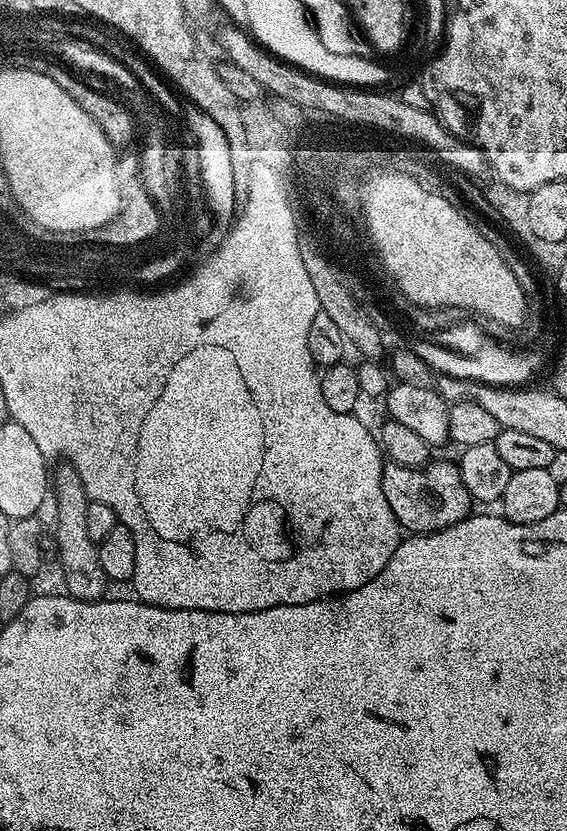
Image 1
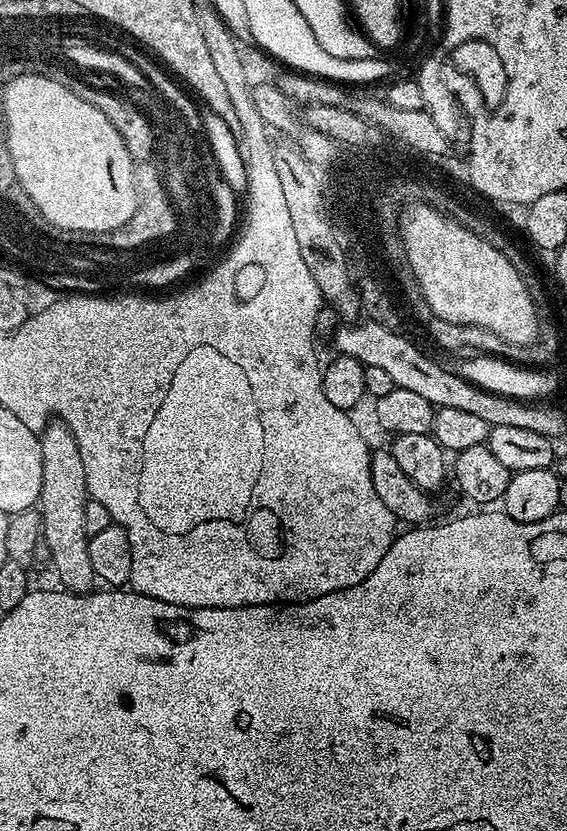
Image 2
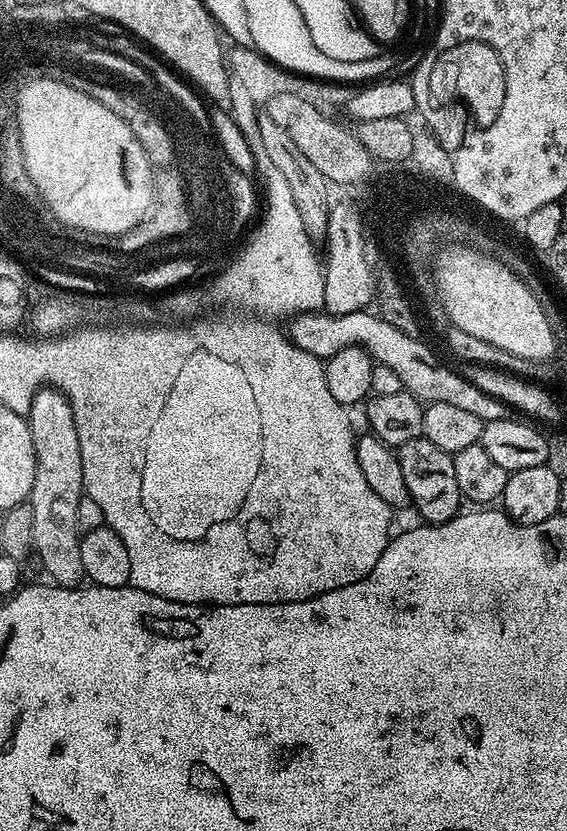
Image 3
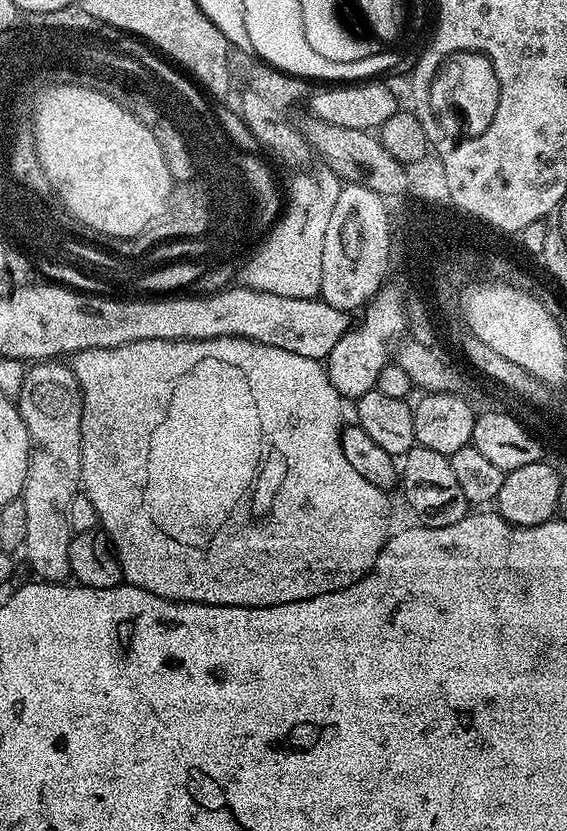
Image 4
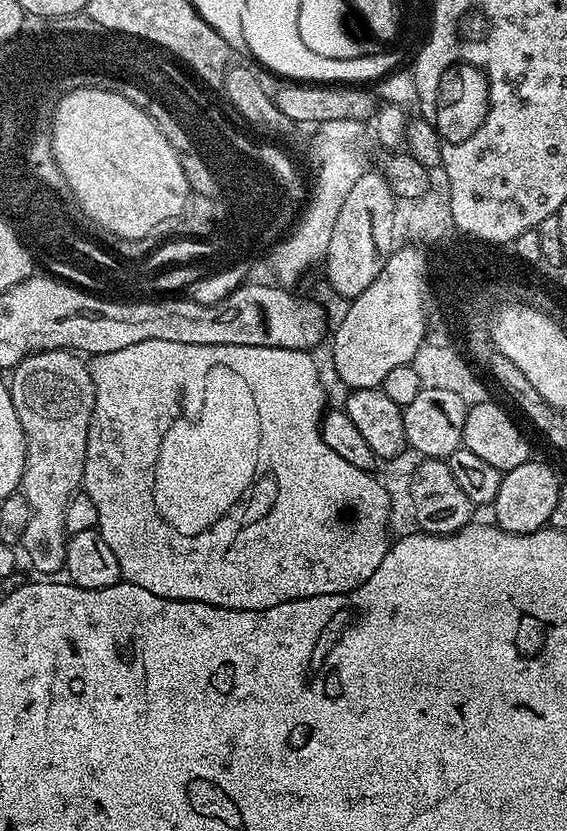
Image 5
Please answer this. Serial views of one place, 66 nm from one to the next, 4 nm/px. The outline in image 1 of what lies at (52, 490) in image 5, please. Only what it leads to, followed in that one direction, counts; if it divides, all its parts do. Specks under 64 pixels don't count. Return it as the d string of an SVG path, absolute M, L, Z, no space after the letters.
M64 462L54 472L54 500L56 496L56 548L60 551L60 568L64 571L67 595L75 600L99 600L105 595L106 577L96 557L97 545L86 534L86 510L89 498L84 493L82 478L71 464Z

